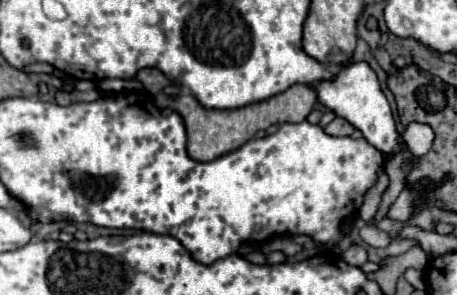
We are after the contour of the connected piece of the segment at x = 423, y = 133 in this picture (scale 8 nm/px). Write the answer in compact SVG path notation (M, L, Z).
M417 122L409 124L401 136L409 152L415 157L425 155L431 148L435 138L434 132L429 125Z

